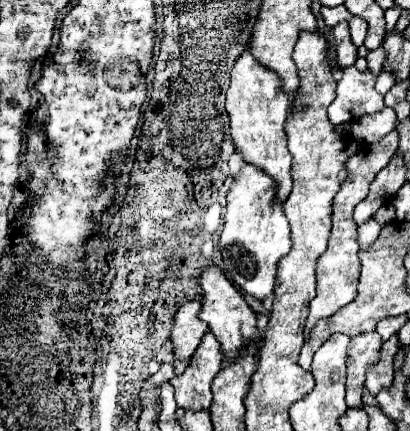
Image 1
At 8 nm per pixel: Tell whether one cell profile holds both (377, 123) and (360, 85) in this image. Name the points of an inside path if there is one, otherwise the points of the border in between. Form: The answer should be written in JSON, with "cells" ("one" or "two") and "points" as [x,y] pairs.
{"cells":"two","points":[[351,123],[353,121],[358,120],[358,118],[361,118],[362,116],[377,114],[378,112],[384,110],[385,107]]}

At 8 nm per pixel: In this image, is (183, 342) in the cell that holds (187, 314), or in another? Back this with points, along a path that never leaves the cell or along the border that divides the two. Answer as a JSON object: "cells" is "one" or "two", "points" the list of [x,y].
{"cells":"one","points":[[188,329]]}

